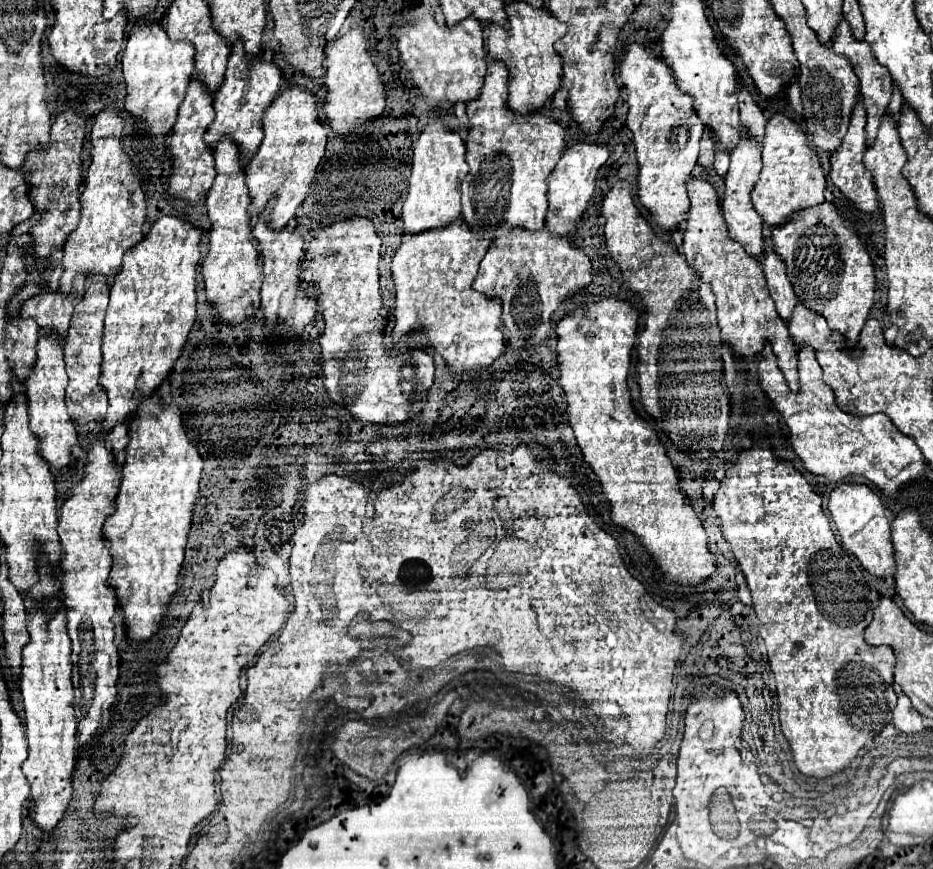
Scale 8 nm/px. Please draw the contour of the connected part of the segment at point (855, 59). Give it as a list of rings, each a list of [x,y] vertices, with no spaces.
[[[846,21],[840,23],[838,31],[836,31],[836,37],[832,41],[832,49],[836,55],[842,55],[848,59],[848,63],[852,65],[856,77],[860,79],[860,93],[862,93],[862,101],[864,101],[864,107],[866,107],[866,113],[868,113],[868,125],[866,125],[866,139],[870,141],[868,145],[874,145],[874,139],[876,139],[876,133],[878,133],[878,127],[880,127],[880,119],[884,115],[888,115],[888,103],[890,103],[890,97],[892,97],[892,79],[890,79],[890,73],[886,67],[878,65],[878,61],[874,61],[872,57],[872,49],[866,41],[856,41],[852,37],[852,31],[848,27]]]

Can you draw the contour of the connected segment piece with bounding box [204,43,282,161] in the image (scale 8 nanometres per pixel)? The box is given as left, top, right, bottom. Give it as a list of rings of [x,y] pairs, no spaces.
[[[236,43],[232,47],[232,55],[228,59],[224,83],[222,83],[220,91],[216,91],[216,95],[214,95],[216,119],[204,133],[206,145],[210,149],[214,149],[222,137],[230,137],[236,143],[236,147],[240,149],[240,159],[250,161],[256,155],[256,151],[262,143],[262,137],[264,137],[262,113],[266,111],[266,107],[270,107],[270,101],[274,101],[274,97],[278,95],[280,89],[282,89],[282,75],[280,75],[280,69],[274,65],[274,61],[264,61],[264,57],[246,61],[246,53],[244,53],[242,45]]]

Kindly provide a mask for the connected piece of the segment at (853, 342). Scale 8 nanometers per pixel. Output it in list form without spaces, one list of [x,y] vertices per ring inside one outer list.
[[[824,201],[818,207],[804,209],[786,225],[772,229],[772,251],[784,261],[786,275],[794,287],[796,299],[812,313],[822,315],[828,327],[846,337],[848,349],[858,345],[858,335],[874,303],[874,265],[862,239],[844,227],[838,209]]]

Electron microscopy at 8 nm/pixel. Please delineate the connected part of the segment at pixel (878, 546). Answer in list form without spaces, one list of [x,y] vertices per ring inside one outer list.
[[[840,485],[830,493],[828,511],[840,535],[842,547],[848,549],[860,561],[860,565],[874,577],[878,579],[894,577],[896,565],[894,547],[890,539],[890,521],[886,517],[880,497],[866,485]]]

